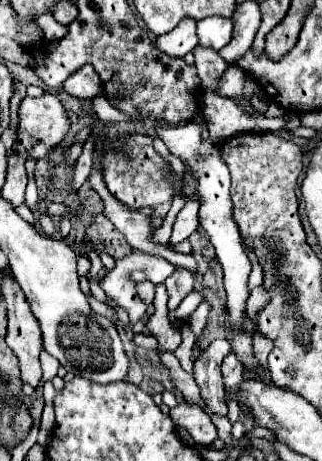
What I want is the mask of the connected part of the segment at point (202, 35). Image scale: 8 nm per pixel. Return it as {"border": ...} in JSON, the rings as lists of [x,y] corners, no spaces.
{"border":[[[204,18],[198,22],[200,46],[220,52],[232,38],[232,22],[228,18]]]}

